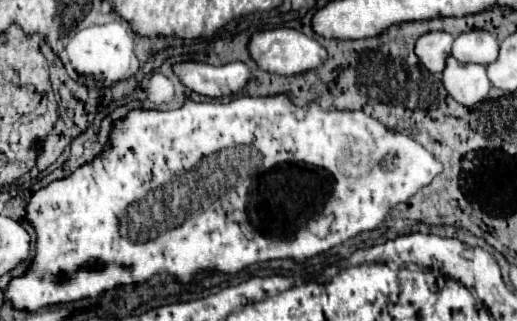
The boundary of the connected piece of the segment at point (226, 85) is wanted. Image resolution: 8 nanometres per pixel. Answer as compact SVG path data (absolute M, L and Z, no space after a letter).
M186 60L174 64L172 70L186 88L208 98L222 98L234 94L252 78L250 68L242 62L212 66L206 62Z

